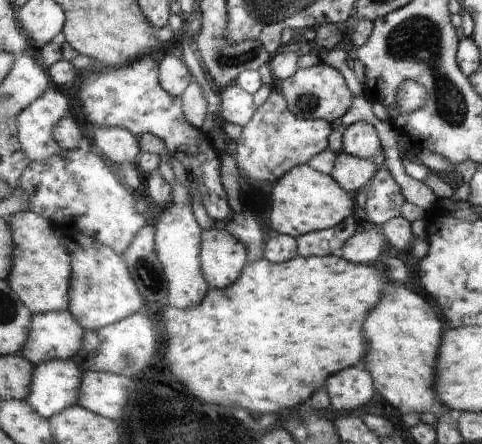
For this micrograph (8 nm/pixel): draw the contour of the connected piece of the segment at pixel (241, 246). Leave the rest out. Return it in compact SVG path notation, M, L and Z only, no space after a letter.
M214 227L204 233L201 257L211 288L223 289L236 284L248 257L246 244L227 228Z

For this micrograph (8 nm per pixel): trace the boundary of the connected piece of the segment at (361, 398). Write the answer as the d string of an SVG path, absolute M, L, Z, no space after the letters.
M354 366L330 376L330 384L326 384L326 392L332 406L338 412L352 414L352 410L372 400L375 386L366 370L360 370L360 366Z

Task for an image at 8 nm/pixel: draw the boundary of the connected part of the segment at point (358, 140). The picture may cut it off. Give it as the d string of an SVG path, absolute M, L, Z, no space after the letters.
M358 121L344 131L342 150L355 157L372 159L383 152L383 146L374 125Z

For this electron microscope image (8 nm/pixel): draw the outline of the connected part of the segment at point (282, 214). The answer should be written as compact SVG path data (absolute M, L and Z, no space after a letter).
M298 165L282 175L271 191L270 224L275 232L299 236L340 226L352 214L352 198L331 175L322 174L310 165Z

